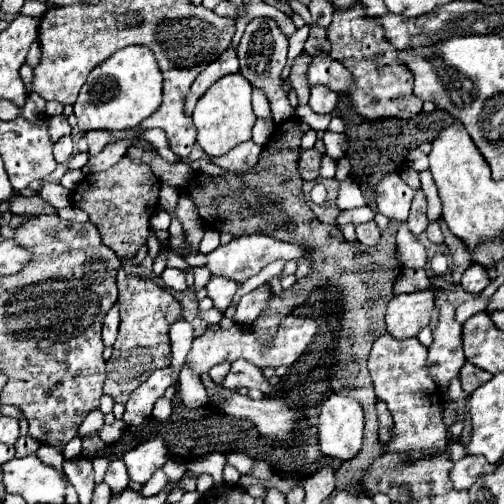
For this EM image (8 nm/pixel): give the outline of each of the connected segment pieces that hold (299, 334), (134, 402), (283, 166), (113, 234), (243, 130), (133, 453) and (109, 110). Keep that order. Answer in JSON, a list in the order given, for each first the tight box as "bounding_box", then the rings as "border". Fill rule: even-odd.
[{"bounding_box":[186,316,316,374],"border":[[[286,316],[280,324],[278,336],[274,338],[274,342],[267,344],[257,340],[252,326],[241,326],[234,324],[230,330],[206,330],[202,336],[198,336],[192,344],[192,350],[188,352],[186,362],[192,364],[196,374],[204,374],[208,372],[214,364],[220,364],[224,360],[234,362],[238,358],[244,358],[252,364],[256,364],[258,368],[278,368],[278,366],[290,366],[292,362],[296,362],[304,350],[308,348],[308,344],[312,342],[314,334],[316,334],[316,322],[312,318],[304,318],[304,316]]]},{"bounding_box":[124,368,178,424],"border":[[[170,368],[164,370],[156,370],[144,384],[140,384],[140,388],[136,388],[136,392],[130,396],[128,404],[126,404],[126,412],[124,412],[124,422],[126,424],[140,424],[142,420],[146,420],[152,412],[152,406],[158,398],[162,398],[164,390],[170,384],[176,384],[178,378],[170,376]]]},{"bounding_box":[188,118,402,492],"border":[[[298,118],[286,120],[274,128],[272,132],[274,138],[270,138],[270,142],[264,144],[264,150],[252,170],[242,174],[226,170],[220,176],[194,174],[194,178],[188,184],[188,196],[196,204],[196,210],[206,228],[216,228],[218,232],[228,232],[232,236],[242,236],[248,234],[250,230],[264,230],[264,234],[276,236],[276,240],[306,246],[304,256],[312,262],[312,272],[304,280],[298,280],[288,292],[274,296],[268,310],[262,312],[260,318],[254,322],[254,330],[260,336],[268,338],[272,334],[272,316],[286,316],[292,314],[294,310],[300,310],[302,306],[318,310],[314,312],[316,314],[314,318],[320,324],[320,334],[336,340],[334,364],[330,370],[332,390],[358,400],[364,408],[364,420],[366,420],[364,444],[360,452],[354,458],[344,460],[336,470],[336,480],[338,480],[336,490],[360,492],[356,484],[364,474],[364,468],[368,468],[368,464],[372,464],[376,456],[384,454],[384,444],[378,440],[378,420],[374,410],[376,396],[367,362],[374,340],[386,332],[384,308],[388,300],[394,296],[392,286],[402,270],[396,260],[396,232],[400,222],[394,220],[394,226],[390,222],[382,230],[380,242],[362,252],[358,250],[358,246],[344,240],[338,226],[324,224],[318,218],[312,218],[312,210],[308,208],[302,194],[302,178],[296,168],[300,138],[310,126],[296,120]],[[316,288],[320,288],[324,296],[320,296],[318,302],[310,304],[308,302],[310,294]]]},{"bounding_box":[72,154,160,258],"border":[[[126,154],[112,168],[88,174],[72,192],[72,202],[90,216],[92,224],[98,226],[106,246],[110,246],[120,258],[132,258],[138,248],[146,244],[150,232],[148,220],[158,208],[158,192],[160,180],[154,176],[150,166]]]},{"bounding_box":[192,74,256,156],"border":[[[226,74],[220,80],[216,80],[198,100],[192,120],[198,130],[196,142],[208,156],[224,156],[234,146],[252,138],[252,126],[256,122],[256,116],[252,112],[250,92],[252,86],[242,74]]]},{"bounding_box":[122,440,168,484],"border":[[[148,440],[148,442],[132,448],[130,452],[126,452],[122,460],[128,466],[130,482],[146,484],[150,480],[150,476],[158,468],[162,468],[164,462],[168,460],[168,450],[166,450],[164,440]]]},{"bounding_box":[74,46,162,130],"border":[[[126,46],[98,64],[86,84],[80,90],[80,96],[74,104],[74,114],[78,118],[78,128],[88,130],[132,130],[138,128],[162,100],[162,74],[154,60],[152,50],[144,46]]]}]

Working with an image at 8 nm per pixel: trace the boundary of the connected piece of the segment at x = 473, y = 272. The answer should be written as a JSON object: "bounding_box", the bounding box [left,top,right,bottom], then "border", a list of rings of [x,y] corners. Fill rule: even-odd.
{"bounding_box":[460,264,490,294],"border":[[[472,264],[464,274],[462,274],[462,280],[460,280],[462,288],[470,294],[480,294],[488,284],[490,284],[490,276],[488,276],[488,270],[480,264]]]}

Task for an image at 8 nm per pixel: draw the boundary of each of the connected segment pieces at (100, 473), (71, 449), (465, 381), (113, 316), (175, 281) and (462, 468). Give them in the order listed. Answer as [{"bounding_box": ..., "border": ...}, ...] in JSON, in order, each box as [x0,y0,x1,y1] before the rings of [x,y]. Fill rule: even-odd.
[{"bounding_box":[93,457,109,486],"border":[[[95,457],[93,459],[95,486],[103,482],[104,475],[109,465],[109,461],[104,457]]]},{"bounding_box":[64,436,82,458],"border":[[[76,436],[76,438],[72,438],[72,442],[68,442],[66,444],[66,448],[64,448],[64,458],[78,458],[80,456],[80,452],[82,452],[82,440]]]},{"bounding_box":[460,362,492,394],"border":[[[466,362],[460,370],[460,382],[462,382],[462,390],[466,394],[472,394],[480,384],[488,382],[490,378],[492,378],[492,374],[488,374],[486,370],[482,370],[470,362]]]},{"bounding_box":[102,304,120,346],"border":[[[114,304],[112,310],[106,314],[104,326],[102,326],[102,338],[104,338],[106,346],[114,344],[116,332],[118,332],[118,324],[120,324],[120,312],[118,312],[118,304]]]},{"bounding_box":[160,268,188,292],"border":[[[166,268],[160,276],[164,280],[164,284],[170,288],[170,290],[176,290],[176,292],[184,292],[188,288],[186,284],[186,276],[182,270],[178,268]]]},{"bounding_box":[450,456,492,490],"border":[[[464,456],[462,460],[454,462],[450,470],[450,480],[454,490],[468,490],[480,474],[492,472],[492,464],[484,456]]]}]

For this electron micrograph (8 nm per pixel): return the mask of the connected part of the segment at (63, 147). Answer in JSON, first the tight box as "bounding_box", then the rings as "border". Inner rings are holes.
{"bounding_box":[54,136,74,162],"border":[[[62,136],[56,144],[54,144],[54,158],[58,162],[68,162],[70,156],[72,156],[72,150],[74,150],[74,140],[72,136]]]}

